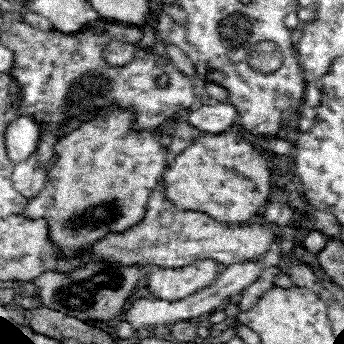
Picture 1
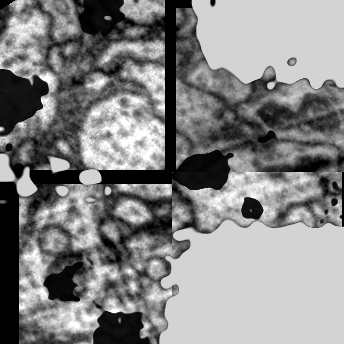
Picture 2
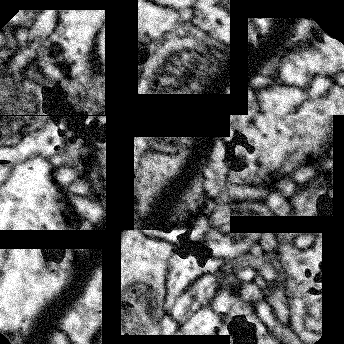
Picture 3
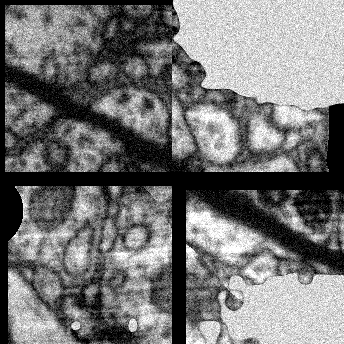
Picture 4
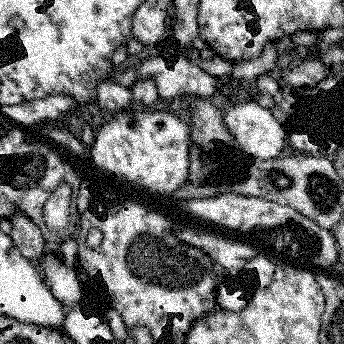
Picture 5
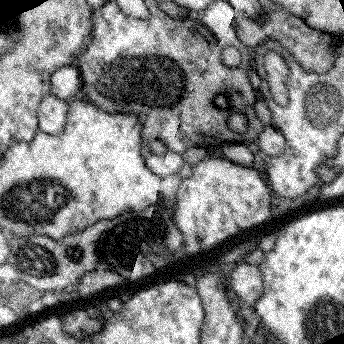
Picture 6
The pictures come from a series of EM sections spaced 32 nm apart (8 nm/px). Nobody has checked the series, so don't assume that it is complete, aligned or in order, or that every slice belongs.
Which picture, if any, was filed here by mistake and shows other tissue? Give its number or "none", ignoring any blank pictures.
3

